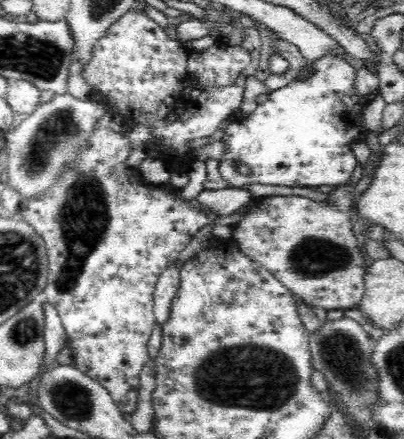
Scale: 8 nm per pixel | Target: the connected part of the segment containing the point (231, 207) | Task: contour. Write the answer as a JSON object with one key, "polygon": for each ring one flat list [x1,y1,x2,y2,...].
{"polygon":[[244,188,203,189,194,203,200,208,205,206,213,216,229,216,239,212,252,198,254,196]]}

